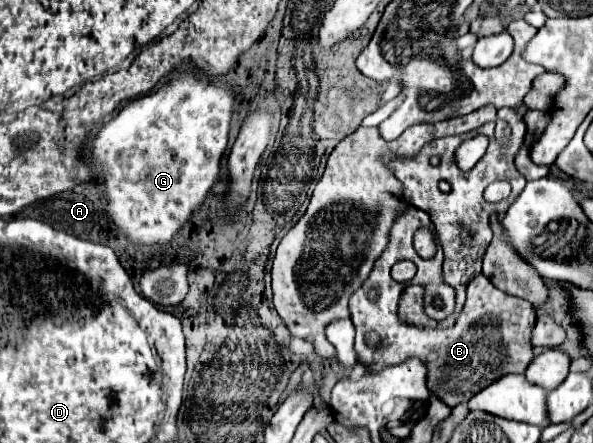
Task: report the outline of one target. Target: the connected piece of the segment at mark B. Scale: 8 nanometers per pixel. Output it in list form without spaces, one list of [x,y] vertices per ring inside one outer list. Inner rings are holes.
[[[409,206],[403,216],[395,220],[391,228],[391,242],[387,250],[375,262],[375,270],[371,278],[351,296],[349,310],[351,320],[355,324],[355,350],[359,362],[367,364],[369,370],[381,370],[383,366],[393,366],[395,362],[403,362],[403,358],[419,356],[427,362],[429,376],[427,384],[431,392],[443,398],[447,406],[457,406],[459,402],[467,402],[473,394],[501,378],[503,374],[523,374],[533,360],[533,344],[531,330],[535,326],[537,314],[531,302],[511,296],[499,288],[495,288],[483,274],[477,274],[467,286],[467,302],[451,328],[425,328],[407,324],[399,318],[399,300],[403,290],[409,284],[425,284],[424,299],[434,299],[434,293],[442,293],[443,250],[437,248],[437,254],[429,260],[423,260],[413,248],[413,234],[417,228],[433,228],[433,222],[427,212]],[[399,260],[411,260],[417,264],[417,274],[411,282],[395,282],[391,278],[391,266]],[[369,290],[379,290],[375,300],[369,300]],[[367,332],[379,334],[379,344],[369,346],[365,342]]]

